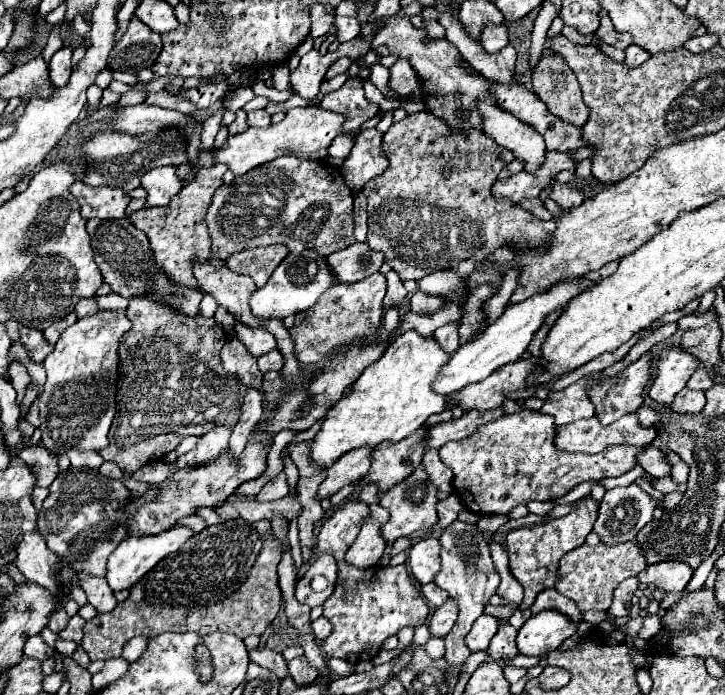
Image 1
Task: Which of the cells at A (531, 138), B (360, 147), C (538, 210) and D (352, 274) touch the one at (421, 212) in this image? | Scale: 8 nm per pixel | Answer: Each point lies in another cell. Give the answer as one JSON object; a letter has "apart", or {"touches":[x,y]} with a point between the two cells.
{"A":{"touches":[497,143]},"B":{"touches":[384,167]},"C":{"touches":[533,214]},"D":{"touches":[376,250]}}

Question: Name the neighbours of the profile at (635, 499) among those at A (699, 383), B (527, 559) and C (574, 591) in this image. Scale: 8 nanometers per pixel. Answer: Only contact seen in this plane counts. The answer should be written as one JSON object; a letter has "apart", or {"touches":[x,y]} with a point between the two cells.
{"A":"apart","B":{"touches":[597,516]},"C":{"touches":[617,543]}}

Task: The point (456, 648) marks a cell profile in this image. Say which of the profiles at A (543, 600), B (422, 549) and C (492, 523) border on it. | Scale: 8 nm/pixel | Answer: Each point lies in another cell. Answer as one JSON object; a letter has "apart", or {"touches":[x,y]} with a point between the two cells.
{"A":"apart","B":{"touches":[439,557]},"C":{"touches":[477,528]}}

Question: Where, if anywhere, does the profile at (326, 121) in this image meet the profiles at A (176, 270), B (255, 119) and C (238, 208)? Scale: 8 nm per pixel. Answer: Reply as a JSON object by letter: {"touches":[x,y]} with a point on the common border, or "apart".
{"A":{"touches":[224,163]},"B":{"touches":[260,128]},"C":{"touches":[278,157]}}

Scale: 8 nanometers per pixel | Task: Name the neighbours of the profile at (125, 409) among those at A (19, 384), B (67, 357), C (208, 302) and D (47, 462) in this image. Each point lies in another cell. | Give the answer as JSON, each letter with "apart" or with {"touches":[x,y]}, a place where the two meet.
{"A":"apart","B":{"touches":[117,378]},"C":{"touches":[205,316]},"D":"apart"}

